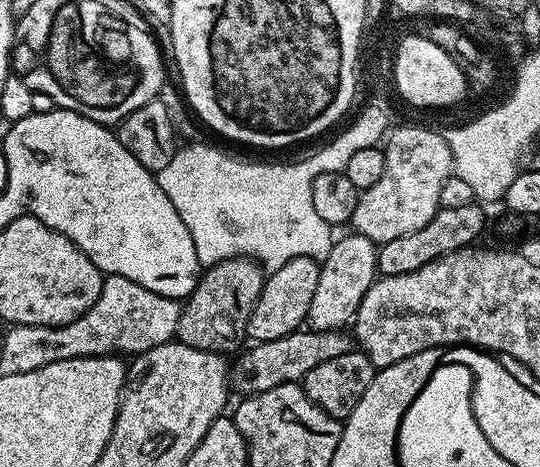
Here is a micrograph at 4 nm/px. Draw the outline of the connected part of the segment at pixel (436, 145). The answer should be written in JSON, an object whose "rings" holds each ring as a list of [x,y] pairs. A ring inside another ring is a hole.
{"rings":[[[400,126],[387,135],[383,147],[386,168],[374,188],[360,191],[350,226],[355,233],[377,244],[398,240],[410,232],[418,232],[442,208],[442,184],[453,177],[452,153],[447,137],[424,126]]]}

